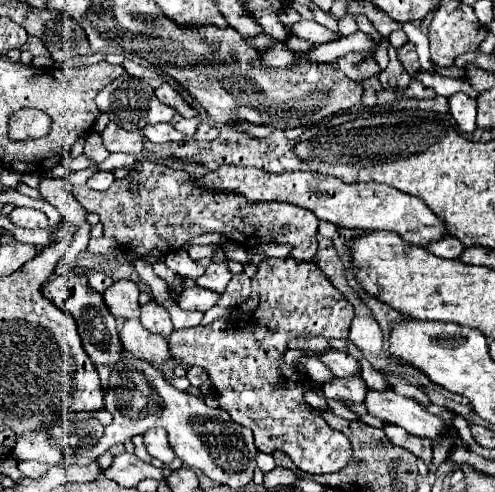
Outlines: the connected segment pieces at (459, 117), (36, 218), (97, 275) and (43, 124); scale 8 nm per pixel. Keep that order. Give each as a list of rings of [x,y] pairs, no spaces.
[[[459,92],[455,96],[449,98],[449,112],[453,116],[453,120],[457,122],[459,130],[465,134],[471,134],[477,124],[475,124],[475,114],[477,114],[477,102],[471,100],[467,94]]]
[[[15,208],[11,214],[9,214],[9,220],[19,226],[19,228],[29,228],[29,230],[35,230],[35,228],[49,228],[49,222],[47,222],[47,216],[39,210],[31,210],[31,208]]]
[[[77,268],[77,270],[81,270],[81,272],[89,278],[89,284],[91,284],[99,294],[103,294],[105,288],[113,284],[113,280],[111,280],[109,276],[105,276],[103,272],[89,272],[89,270],[85,270],[85,268]]]
[[[19,110],[11,116],[11,130],[15,130],[17,140],[43,138],[49,132],[49,126],[49,116],[39,110]]]

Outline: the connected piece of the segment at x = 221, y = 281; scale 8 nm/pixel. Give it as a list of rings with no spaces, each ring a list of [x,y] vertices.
[[[211,262],[205,270],[205,274],[201,278],[197,278],[197,286],[221,294],[225,290],[225,286],[229,284],[229,280],[231,280],[231,272],[227,270],[227,262],[221,262],[221,264]]]

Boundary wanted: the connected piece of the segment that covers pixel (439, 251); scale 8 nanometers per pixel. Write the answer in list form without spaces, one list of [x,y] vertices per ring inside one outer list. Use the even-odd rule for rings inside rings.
[[[445,236],[437,242],[431,242],[425,246],[425,250],[429,250],[431,254],[439,256],[439,258],[457,258],[463,252],[463,244],[459,240],[455,240],[453,236]]]

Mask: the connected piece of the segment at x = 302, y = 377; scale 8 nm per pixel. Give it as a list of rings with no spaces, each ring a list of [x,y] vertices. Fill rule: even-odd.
[[[265,258],[257,264],[257,274],[251,278],[249,298],[235,310],[239,314],[237,320],[219,318],[209,326],[175,330],[169,336],[169,346],[175,362],[185,368],[201,366],[207,370],[217,394],[219,408],[227,410],[237,424],[253,430],[259,452],[273,454],[275,450],[281,450],[301,472],[307,474],[339,472],[351,460],[351,444],[341,432],[333,430],[321,414],[315,414],[309,408],[309,404],[303,400],[303,392],[315,384],[297,366],[287,366],[283,356],[289,350],[287,344],[295,338],[347,338],[351,320],[355,316],[353,306],[313,262],[299,262],[295,258]]]

